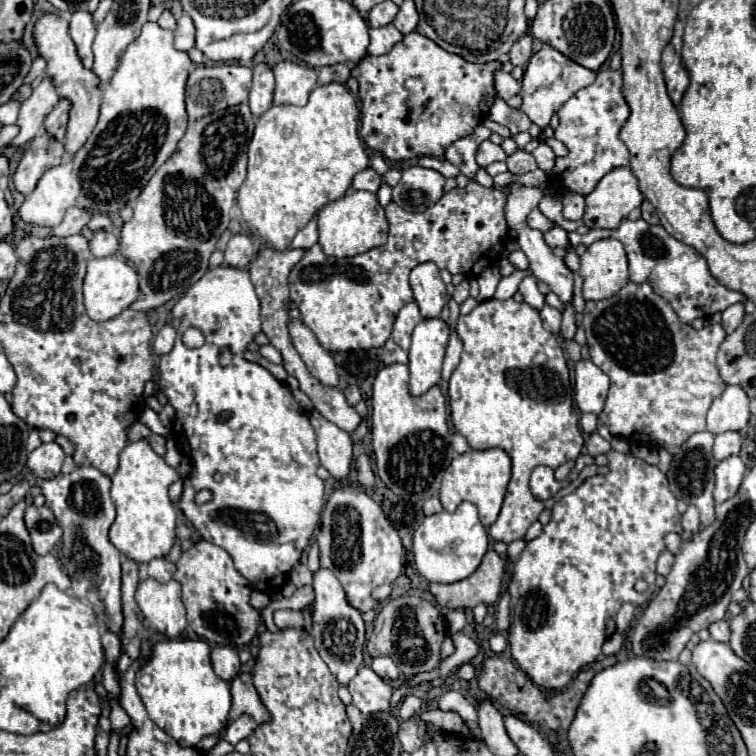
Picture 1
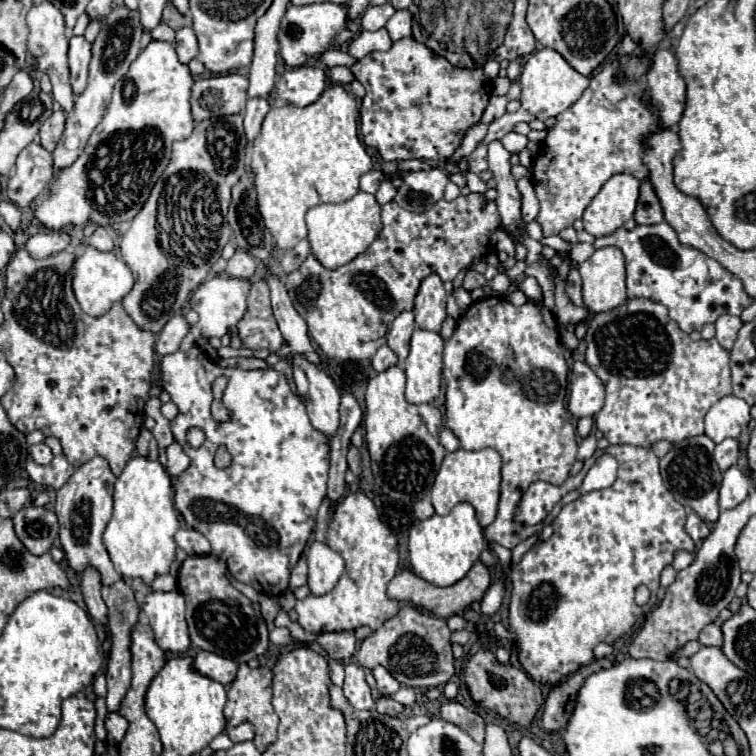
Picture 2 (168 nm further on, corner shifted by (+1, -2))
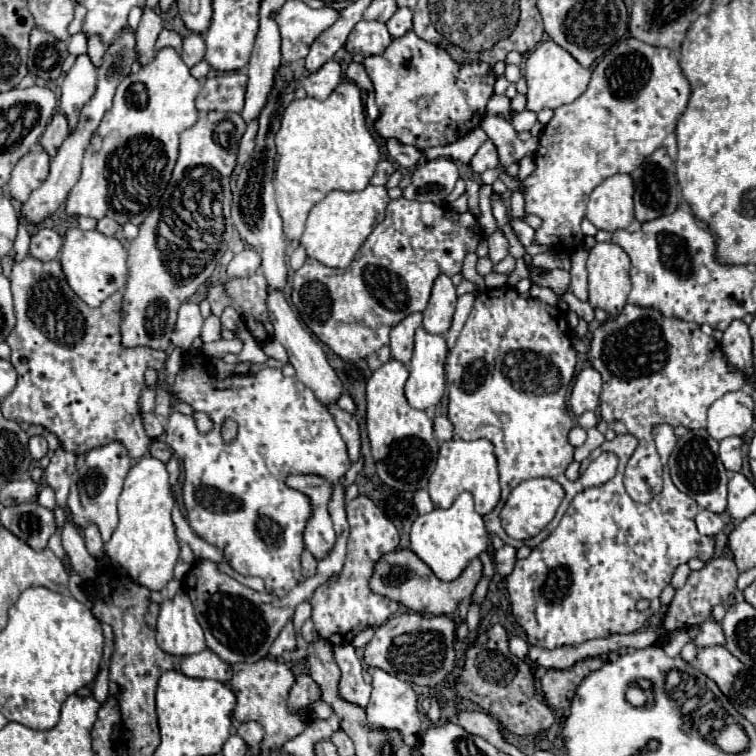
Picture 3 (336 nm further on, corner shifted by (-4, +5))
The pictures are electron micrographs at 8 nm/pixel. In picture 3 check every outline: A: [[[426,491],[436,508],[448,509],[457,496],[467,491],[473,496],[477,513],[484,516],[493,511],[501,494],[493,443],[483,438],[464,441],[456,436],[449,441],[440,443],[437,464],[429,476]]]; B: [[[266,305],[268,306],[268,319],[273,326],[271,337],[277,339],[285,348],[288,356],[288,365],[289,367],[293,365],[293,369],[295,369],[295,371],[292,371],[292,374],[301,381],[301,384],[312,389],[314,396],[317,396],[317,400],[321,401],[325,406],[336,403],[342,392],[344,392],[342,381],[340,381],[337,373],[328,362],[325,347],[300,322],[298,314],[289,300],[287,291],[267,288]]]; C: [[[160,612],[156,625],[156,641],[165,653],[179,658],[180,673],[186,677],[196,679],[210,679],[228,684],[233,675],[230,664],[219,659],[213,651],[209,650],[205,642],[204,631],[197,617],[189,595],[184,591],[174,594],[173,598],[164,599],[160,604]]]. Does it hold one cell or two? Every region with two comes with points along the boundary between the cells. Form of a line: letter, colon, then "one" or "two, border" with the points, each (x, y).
A: one
B: one
C: two, border (207, 648), (186, 654), (179, 659)

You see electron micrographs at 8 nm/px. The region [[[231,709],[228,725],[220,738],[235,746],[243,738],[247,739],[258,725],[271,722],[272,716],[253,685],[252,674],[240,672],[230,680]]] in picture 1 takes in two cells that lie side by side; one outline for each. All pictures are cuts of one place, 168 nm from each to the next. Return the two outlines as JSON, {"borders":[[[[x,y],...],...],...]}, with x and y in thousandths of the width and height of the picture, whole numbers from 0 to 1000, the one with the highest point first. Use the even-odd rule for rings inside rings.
{"borders":[[[[317,889],[304,899],[306,938],[302,954],[308,954],[316,947],[329,946],[340,959],[358,955],[360,947],[351,931],[345,929],[343,917],[335,906],[333,892]]],[[[320,946],[299,959],[299,964],[296,964],[291,976],[300,979],[307,987],[311,987],[321,976],[327,978],[340,960],[340,955],[336,955],[335,950],[331,950],[329,946]]]]}

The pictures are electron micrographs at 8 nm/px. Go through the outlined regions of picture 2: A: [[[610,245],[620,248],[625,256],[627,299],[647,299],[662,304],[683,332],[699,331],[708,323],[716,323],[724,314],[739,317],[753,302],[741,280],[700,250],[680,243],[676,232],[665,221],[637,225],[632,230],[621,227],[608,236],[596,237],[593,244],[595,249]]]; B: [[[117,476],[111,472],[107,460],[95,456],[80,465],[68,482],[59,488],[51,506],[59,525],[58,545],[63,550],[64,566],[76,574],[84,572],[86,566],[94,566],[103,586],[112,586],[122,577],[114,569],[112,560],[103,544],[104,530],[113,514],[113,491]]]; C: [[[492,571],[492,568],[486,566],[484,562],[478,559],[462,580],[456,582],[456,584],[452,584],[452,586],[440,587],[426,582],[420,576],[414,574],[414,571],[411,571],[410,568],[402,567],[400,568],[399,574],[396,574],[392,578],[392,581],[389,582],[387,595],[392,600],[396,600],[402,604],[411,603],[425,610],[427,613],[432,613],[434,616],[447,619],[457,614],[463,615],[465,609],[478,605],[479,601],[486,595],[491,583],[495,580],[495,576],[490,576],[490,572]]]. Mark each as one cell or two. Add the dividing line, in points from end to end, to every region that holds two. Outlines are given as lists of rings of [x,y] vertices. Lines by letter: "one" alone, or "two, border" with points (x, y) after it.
A: one
B: one
C: one

